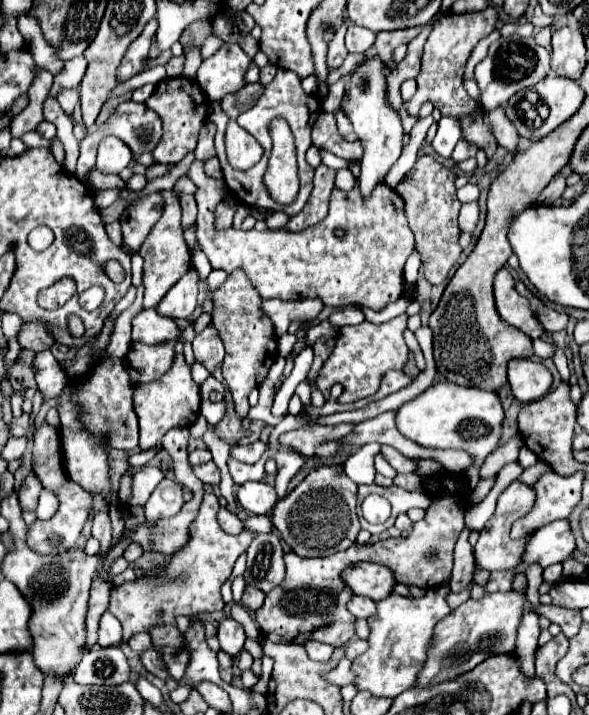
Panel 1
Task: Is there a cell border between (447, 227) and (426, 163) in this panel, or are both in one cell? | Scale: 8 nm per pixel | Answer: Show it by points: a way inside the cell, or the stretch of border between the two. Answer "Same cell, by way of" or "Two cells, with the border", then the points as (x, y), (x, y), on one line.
Same cell, by way of (435, 201)

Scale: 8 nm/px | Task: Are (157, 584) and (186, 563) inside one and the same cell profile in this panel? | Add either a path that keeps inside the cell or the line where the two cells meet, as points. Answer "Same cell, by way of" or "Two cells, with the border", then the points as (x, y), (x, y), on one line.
Same cell, by way of (171, 575)

